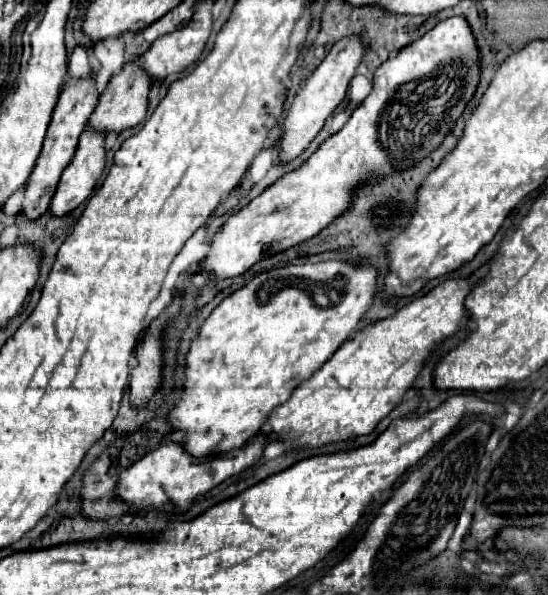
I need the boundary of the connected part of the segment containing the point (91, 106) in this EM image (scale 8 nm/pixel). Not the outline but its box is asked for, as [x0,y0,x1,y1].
[23,75,99,219]

